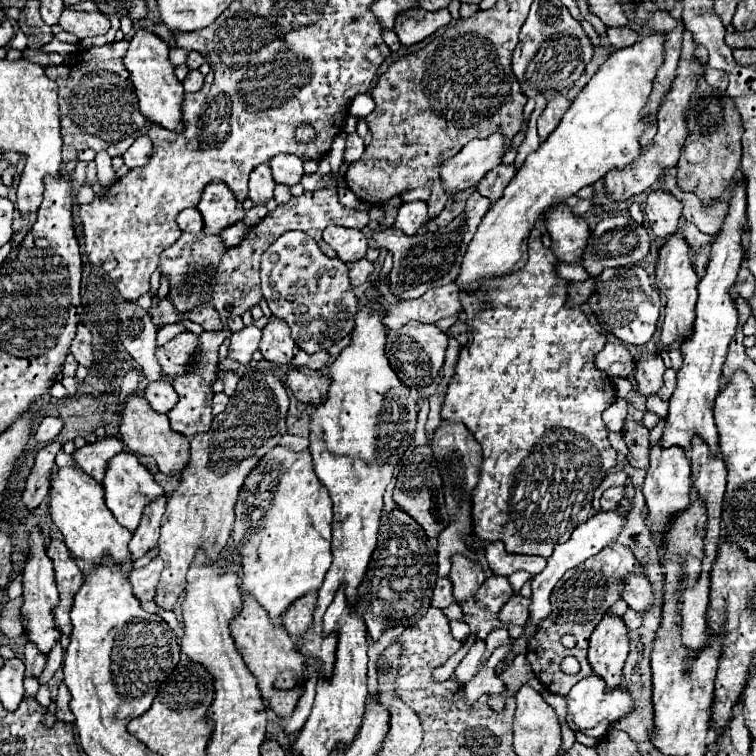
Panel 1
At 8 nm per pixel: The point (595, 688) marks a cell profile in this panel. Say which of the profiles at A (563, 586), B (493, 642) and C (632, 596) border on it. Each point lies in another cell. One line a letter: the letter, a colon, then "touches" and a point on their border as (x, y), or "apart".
A: touches (578, 681)
B: apart
C: apart

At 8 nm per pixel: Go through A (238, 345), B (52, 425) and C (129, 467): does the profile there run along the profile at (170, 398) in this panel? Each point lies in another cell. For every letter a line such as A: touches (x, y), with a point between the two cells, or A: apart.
A: apart
B: apart
C: apart

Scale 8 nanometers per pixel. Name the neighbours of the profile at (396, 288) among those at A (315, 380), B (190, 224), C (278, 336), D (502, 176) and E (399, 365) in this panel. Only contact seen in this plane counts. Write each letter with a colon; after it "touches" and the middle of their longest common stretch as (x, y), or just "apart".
A: apart
B: apart
C: apart
D: touches (483, 195)
E: apart

